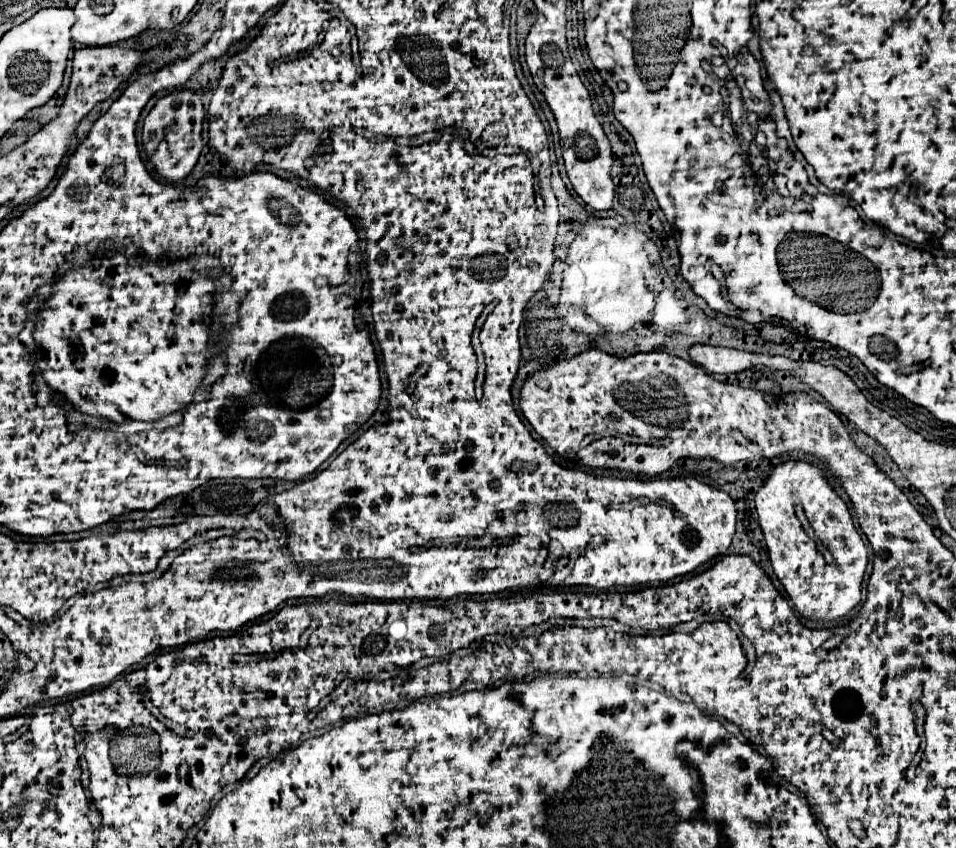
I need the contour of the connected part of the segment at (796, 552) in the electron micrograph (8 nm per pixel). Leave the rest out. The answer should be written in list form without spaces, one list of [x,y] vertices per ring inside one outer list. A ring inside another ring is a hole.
[[[805,461],[783,462],[771,472],[767,482],[759,488],[759,492],[755,496],[755,506],[757,506],[759,524],[765,534],[765,542],[767,542],[768,558],[773,564],[773,570],[775,570],[779,582],[783,584],[787,596],[795,604],[795,610],[801,616],[819,620],[819,622],[835,622],[835,620],[845,618],[861,602],[861,582],[863,582],[863,574],[865,574],[865,566],[867,566],[867,550],[865,550],[861,536],[857,534],[857,530],[853,526],[851,514],[849,514],[845,502],[827,484],[825,474],[819,468],[805,464]],[[795,500],[799,500],[803,504],[805,516],[807,516],[811,528],[817,532],[817,540],[831,552],[833,558],[823,558],[823,554],[817,550],[817,544],[805,534],[801,522],[795,516]]]

